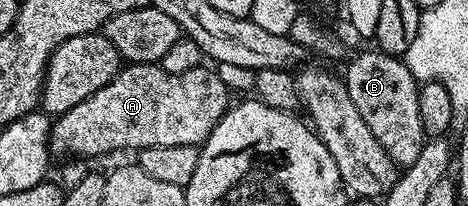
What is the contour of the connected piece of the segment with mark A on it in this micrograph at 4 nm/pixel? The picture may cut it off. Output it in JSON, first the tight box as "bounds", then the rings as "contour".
{"bounds":[50,63,230,157],"contour":[[[128,63],[121,66],[117,75],[113,77],[108,85],[103,85],[92,96],[86,97],[78,105],[74,105],[68,112],[62,112],[55,116],[50,132],[50,151],[53,156],[61,157],[89,157],[88,155],[108,155],[111,151],[132,151],[139,153],[144,147],[153,147],[154,145],[200,145],[205,139],[210,137],[214,125],[218,125],[221,117],[228,112],[230,100],[228,100],[228,87],[211,71],[208,67],[188,67],[185,71],[167,71],[164,65],[160,63]]]}

